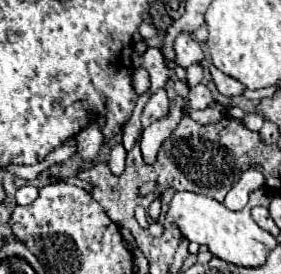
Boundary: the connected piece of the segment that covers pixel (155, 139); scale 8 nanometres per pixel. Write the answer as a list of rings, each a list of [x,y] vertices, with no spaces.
[[[174,102],[170,106],[170,114],[154,124],[150,124],[148,128],[144,128],[142,138],[140,138],[140,150],[142,150],[142,158],[146,164],[154,164],[158,150],[162,146],[162,142],[172,134],[174,130]]]

